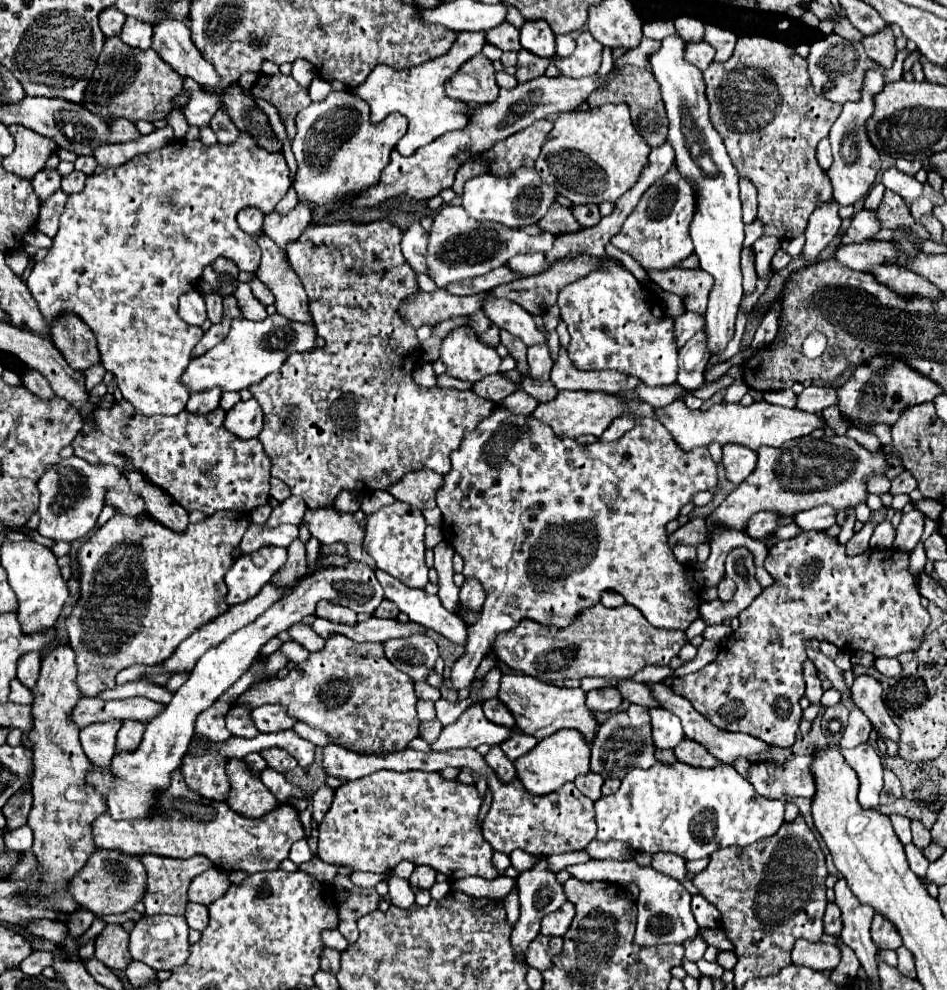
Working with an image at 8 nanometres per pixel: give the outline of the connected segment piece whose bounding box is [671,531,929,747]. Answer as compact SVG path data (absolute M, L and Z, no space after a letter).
M803 531L793 539L779 541L771 547L765 569L775 583L763 589L763 593L739 613L737 619L741 625L723 643L717 659L695 673L673 679L671 691L689 699L701 715L725 731L747 733L775 747L791 747L803 713L799 699L805 695L801 671L801 663L807 659L803 649L805 643L811 639L833 641L841 650L857 651L863 649L865 641L865 651L875 657L897 657L905 651L919 649L929 625L929 613L921 605L921 595L909 573L909 553L899 553L897 549L869 548L861 555L847 557L845 547L839 545L837 539L827 537L823 531Z

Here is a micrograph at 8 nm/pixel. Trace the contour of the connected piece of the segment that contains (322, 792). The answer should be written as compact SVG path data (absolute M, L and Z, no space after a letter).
M327 785L319 787L319 789L313 793L313 797L311 797L311 811L313 811L315 823L321 823L323 815L327 813L327 809L329 809L329 805L331 805L331 801L333 801L333 795L335 795L335 791L333 791L331 787L327 787Z

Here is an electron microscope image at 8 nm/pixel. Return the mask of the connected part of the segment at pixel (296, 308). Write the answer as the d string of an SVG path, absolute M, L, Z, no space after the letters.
M267 235L257 237L261 247L261 265L257 269L257 279L263 281L269 291L275 295L275 309L279 315L291 321L311 321L307 293L291 269L283 249L275 245Z

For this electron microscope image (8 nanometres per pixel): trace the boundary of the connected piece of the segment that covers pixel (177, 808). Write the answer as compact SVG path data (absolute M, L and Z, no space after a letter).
M177 769L171 777L171 787L159 797L159 803L169 809L169 817L149 817L149 819L133 819L133 821L113 821L109 813L101 815L93 823L93 837L97 847L101 849L123 849L125 853L131 855L143 855L143 853L153 853L153 855L163 855L163 857L173 857L173 859L189 859L193 855L205 855L207 859L213 861L213 865L221 871L243 871L247 875L253 875L257 871L273 871L279 869L281 861L289 857L289 849L295 841L303 839L303 827L299 821L299 813L295 807L289 803L279 803L275 811L259 817L259 819L247 819L239 813L235 813L227 803L219 801L209 801L205 797L199 797L197 793L189 791L181 771Z

